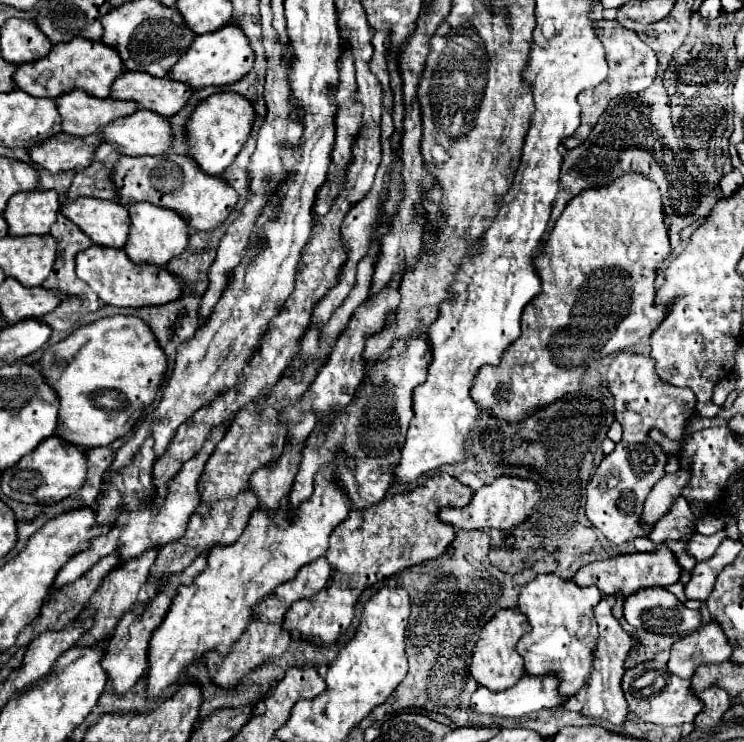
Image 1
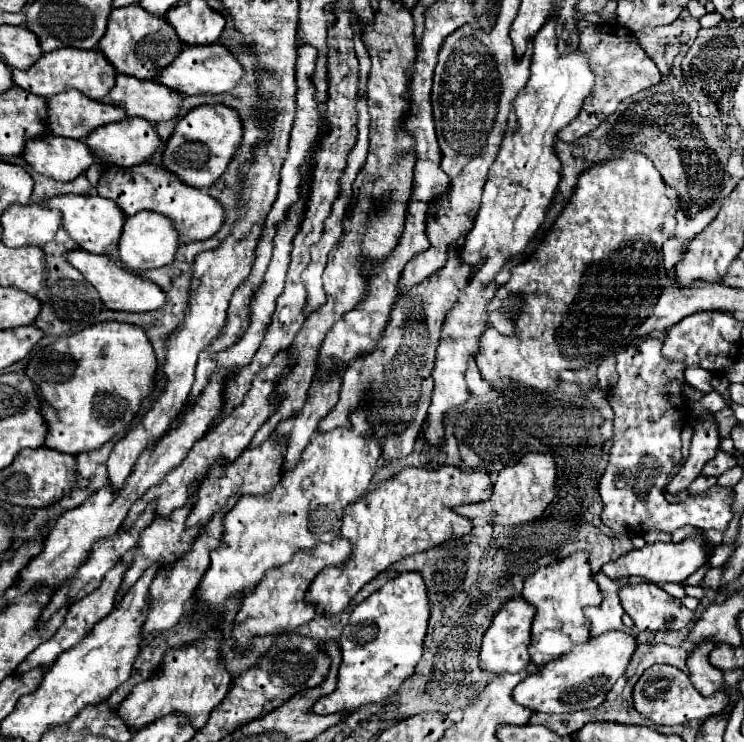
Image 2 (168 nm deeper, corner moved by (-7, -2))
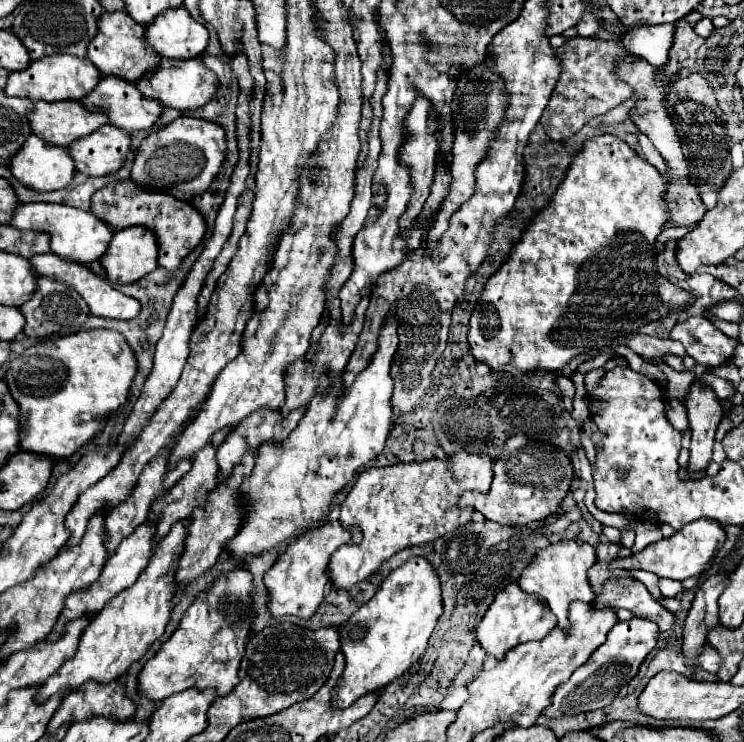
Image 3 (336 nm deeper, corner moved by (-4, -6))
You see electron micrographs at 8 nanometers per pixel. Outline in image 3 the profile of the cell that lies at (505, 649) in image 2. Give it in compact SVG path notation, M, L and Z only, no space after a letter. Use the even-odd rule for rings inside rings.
M507 581L507 585L495 595L481 625L477 627L477 639L489 655L503 659L503 655L511 651L515 645L543 639L555 625L557 625L555 615L551 615L547 603L539 595L529 595L515 581Z

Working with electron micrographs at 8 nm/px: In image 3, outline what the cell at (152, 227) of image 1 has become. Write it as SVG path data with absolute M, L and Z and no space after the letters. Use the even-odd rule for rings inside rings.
M145 227L117 231L99 259L109 281L135 283L157 267L157 239Z

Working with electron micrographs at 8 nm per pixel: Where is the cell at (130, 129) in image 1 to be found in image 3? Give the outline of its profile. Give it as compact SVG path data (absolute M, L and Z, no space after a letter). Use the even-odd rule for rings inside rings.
M103 125L91 135L71 143L67 149L79 173L101 177L115 173L125 163L129 153L129 143L131 135L127 131Z

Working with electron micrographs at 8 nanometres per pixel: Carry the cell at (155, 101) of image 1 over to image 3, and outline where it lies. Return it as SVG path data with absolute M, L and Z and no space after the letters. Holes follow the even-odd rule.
M105 75L99 81L99 87L95 87L95 91L91 91L89 95L85 95L81 99L83 107L87 107L89 111L97 111L109 117L109 123L113 127L119 127L127 133L137 131L137 129L149 129L161 115L163 107L159 107L159 103L151 103L151 99L143 99L143 95L139 95L139 91L135 91L135 85L123 81L123 79L115 79L111 75Z

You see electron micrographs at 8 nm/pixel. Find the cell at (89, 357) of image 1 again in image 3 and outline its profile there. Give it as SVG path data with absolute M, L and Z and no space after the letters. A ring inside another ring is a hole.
M81 329L77 333L71 333L71 335L65 335L65 337L53 337L53 339L45 339L29 349L25 349L19 357L15 357L11 363L9 363L9 369L5 373L5 383L13 395L13 399L17 401L19 405L19 425L21 425L21 449L23 451L31 451L31 453L37 453L37 455L45 455L45 457L69 457L73 453L77 453L89 439L93 439L105 425L105 417L109 417L111 413L115 413L125 401L127 401L127 395L129 395L129 387L133 383L133 377L135 377L135 357L131 355L131 347L127 347L127 341L123 339L123 335L119 335L117 331L107 331L107 329Z

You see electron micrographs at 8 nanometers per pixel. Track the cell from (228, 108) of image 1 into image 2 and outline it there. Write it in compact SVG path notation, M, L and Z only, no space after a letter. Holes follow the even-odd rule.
M200 105L178 121L166 149L164 167L192 187L210 187L228 167L242 141L240 113L228 105Z

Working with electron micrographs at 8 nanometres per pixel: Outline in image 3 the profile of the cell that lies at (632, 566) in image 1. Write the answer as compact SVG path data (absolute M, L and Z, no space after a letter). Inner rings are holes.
M697 519L685 525L681 531L675 531L671 537L647 545L639 553L633 553L623 559L615 559L611 563L611 569L645 569L659 577L683 581L687 577L705 573L713 561L715 551L721 549L723 543L725 543L725 529L721 527L721 523L717 523L715 519Z

